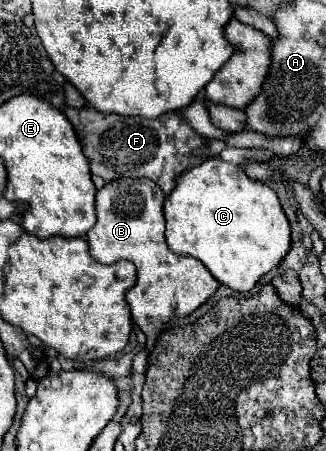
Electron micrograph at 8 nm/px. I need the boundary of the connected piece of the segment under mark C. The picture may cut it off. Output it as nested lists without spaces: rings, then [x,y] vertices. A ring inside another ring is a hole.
[[[209,158],[177,178],[175,190],[165,198],[165,222],[165,240],[171,252],[201,260],[219,284],[235,292],[249,292],[263,274],[283,260],[291,244],[291,228],[275,190],[269,184],[247,178],[237,164],[223,162],[221,158]]]

